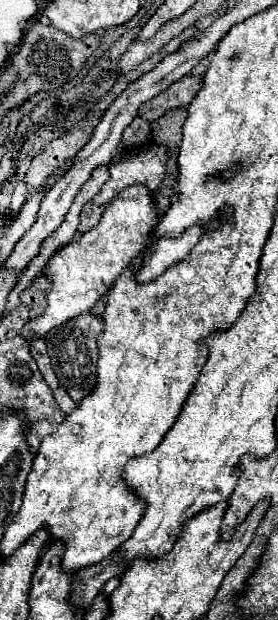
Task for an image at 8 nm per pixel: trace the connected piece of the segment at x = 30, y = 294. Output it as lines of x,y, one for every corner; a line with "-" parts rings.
38,274
30,286
20,294
20,300
32,308
32,318
42,314
46,310
46,296
52,288
52,280
46,278
46,274

